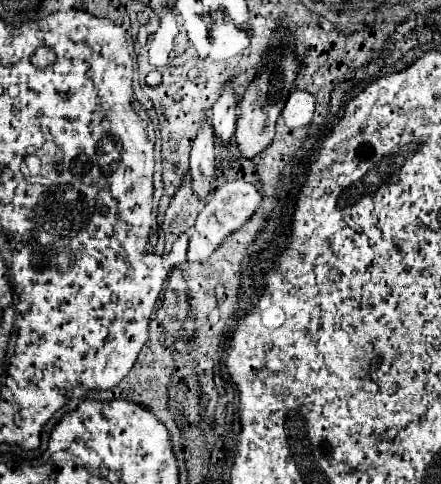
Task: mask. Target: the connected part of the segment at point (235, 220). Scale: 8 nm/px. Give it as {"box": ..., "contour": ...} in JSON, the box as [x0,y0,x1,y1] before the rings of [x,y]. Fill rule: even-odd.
{"box":[187,180,261,260],"contour":[[[243,180],[233,182],[231,186],[221,186],[217,190],[211,192],[205,208],[199,212],[195,228],[191,232],[189,238],[189,252],[187,252],[187,260],[205,260],[209,258],[209,254],[235,230],[239,230],[249,218],[251,214],[257,210],[257,206],[261,204],[261,194],[259,190]]]}

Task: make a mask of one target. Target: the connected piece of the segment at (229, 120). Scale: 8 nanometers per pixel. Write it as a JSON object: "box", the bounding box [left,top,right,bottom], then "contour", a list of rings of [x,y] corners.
{"box":[211,84,237,146],"contour":[[[225,84],[221,98],[215,102],[211,110],[211,126],[213,126],[215,142],[219,146],[231,144],[231,138],[235,134],[235,122],[237,122],[237,102],[231,84]]]}

